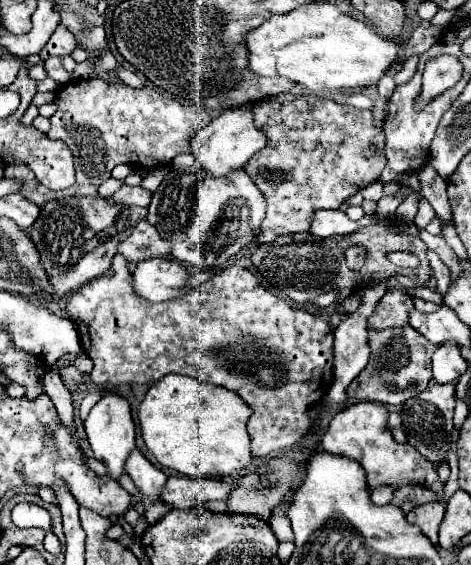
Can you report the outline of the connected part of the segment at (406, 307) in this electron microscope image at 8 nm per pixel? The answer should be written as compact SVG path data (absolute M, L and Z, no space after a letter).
M390 288L384 298L380 300L380 304L376 306L374 318L368 320L368 328L376 328L376 330L384 330L390 326L400 326L408 322L408 312L414 308L412 298L398 290L398 288Z

